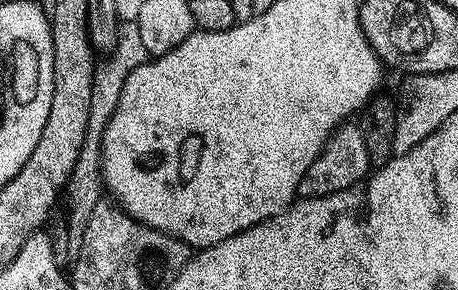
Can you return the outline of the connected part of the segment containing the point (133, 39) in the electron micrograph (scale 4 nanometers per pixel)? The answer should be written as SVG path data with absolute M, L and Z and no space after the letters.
M135 22L121 24L117 32L116 46L108 59L110 61L105 67L103 64L103 67L95 77L95 93L91 95L91 124L87 127L87 140L84 141L84 152L80 155L78 163L75 164L74 171L71 173L66 186L67 196L70 195L68 227L70 229L70 241L74 247L82 244L85 227L89 223L90 215L93 214L94 207L97 206L97 203L101 201L104 195L101 167L104 127L113 117L114 111L117 110L117 105L121 99L122 87L125 86L126 79L149 59L150 54L146 51L146 47L143 46L142 35L139 34Z

